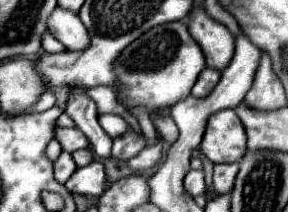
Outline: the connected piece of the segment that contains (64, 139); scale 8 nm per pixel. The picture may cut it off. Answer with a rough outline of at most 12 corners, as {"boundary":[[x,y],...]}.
{"boundary":[[57,128],[55,136],[65,152],[89,148],[77,128]]}

